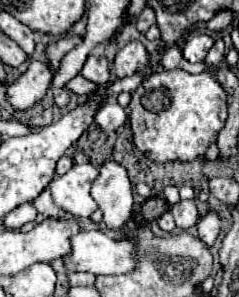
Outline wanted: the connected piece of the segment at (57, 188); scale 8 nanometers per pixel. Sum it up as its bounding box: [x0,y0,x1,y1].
[50,163,98,217]

